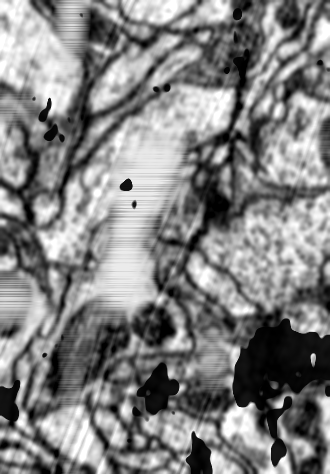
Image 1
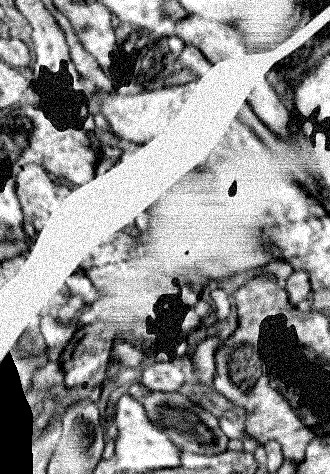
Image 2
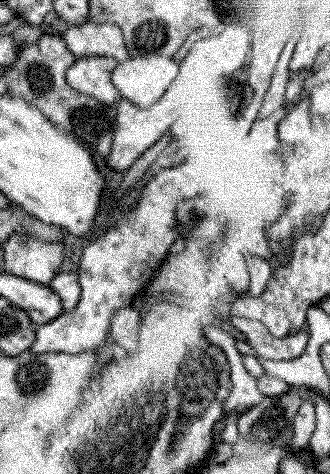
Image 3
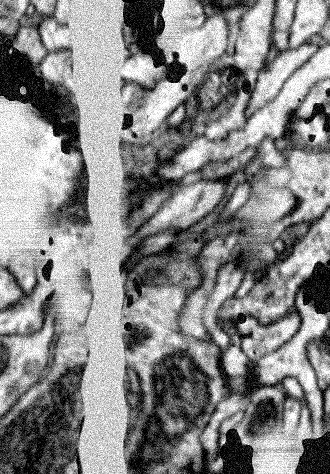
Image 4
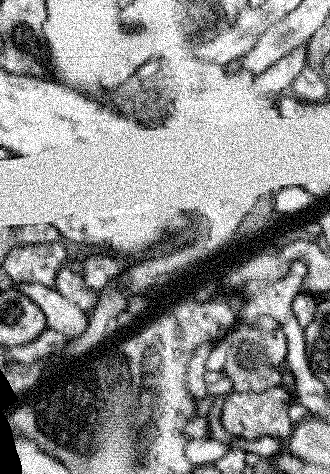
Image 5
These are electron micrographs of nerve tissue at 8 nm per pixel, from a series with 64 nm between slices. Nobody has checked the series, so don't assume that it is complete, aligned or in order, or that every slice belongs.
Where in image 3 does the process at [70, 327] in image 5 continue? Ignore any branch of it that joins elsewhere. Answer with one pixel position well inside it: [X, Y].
[43, 304]

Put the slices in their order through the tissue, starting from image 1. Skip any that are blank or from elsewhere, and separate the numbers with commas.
1, 2, 3, 4, 5

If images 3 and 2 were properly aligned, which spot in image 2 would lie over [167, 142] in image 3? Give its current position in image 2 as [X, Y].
[192, 60]

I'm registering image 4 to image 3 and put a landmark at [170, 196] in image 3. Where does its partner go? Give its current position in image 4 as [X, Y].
[175, 178]

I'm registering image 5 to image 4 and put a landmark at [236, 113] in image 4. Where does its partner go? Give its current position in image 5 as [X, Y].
[215, 52]

